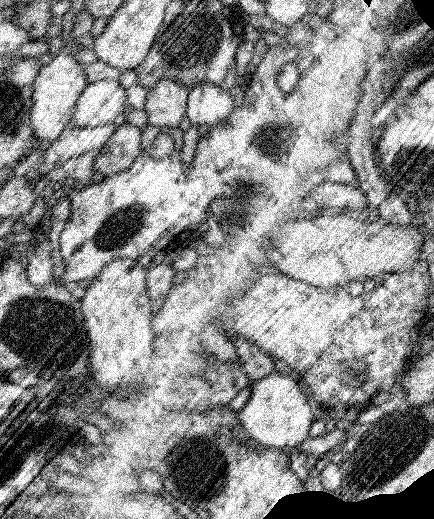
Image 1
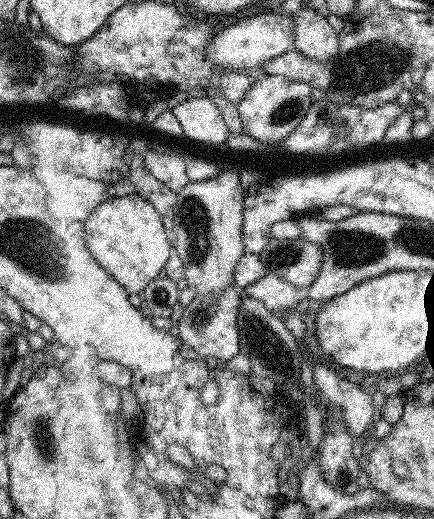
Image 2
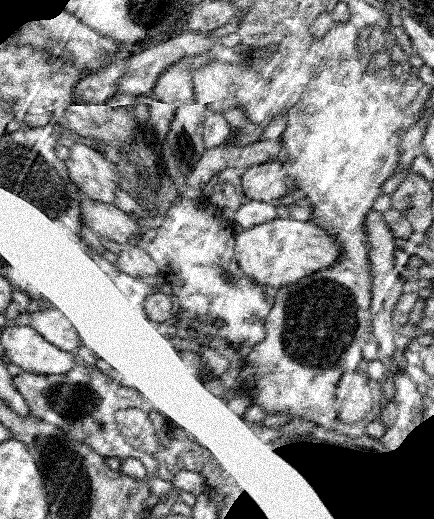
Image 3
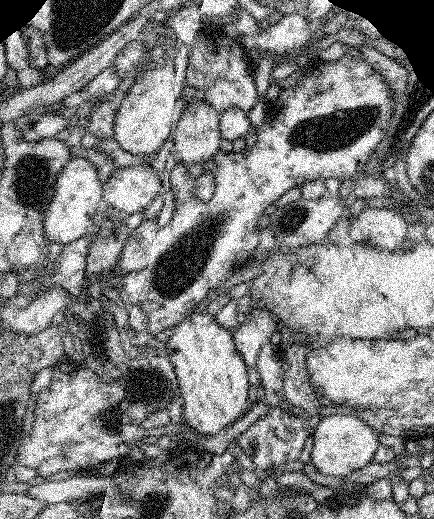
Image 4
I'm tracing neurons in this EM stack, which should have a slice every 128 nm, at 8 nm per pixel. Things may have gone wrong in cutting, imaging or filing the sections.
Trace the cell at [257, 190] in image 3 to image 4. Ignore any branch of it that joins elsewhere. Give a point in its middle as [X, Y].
[251, 337]

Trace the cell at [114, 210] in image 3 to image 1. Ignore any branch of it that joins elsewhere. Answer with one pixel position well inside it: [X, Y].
[168, 104]

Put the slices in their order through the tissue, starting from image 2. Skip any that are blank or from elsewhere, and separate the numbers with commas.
2, 3, 1, 4

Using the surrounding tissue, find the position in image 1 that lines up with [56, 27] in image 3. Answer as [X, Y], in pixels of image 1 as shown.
[389, 86]

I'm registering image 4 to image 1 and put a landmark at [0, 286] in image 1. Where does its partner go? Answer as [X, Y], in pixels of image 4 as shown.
[73, 387]

